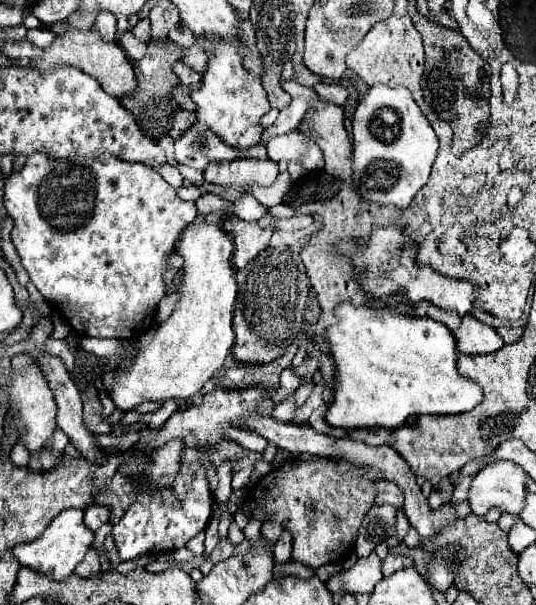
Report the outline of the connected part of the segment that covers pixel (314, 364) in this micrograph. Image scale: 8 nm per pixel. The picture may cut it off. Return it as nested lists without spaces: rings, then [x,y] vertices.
[[[307,358],[301,366],[297,366],[293,372],[301,378],[301,382],[313,382],[313,374],[319,370],[319,360],[317,358]]]

